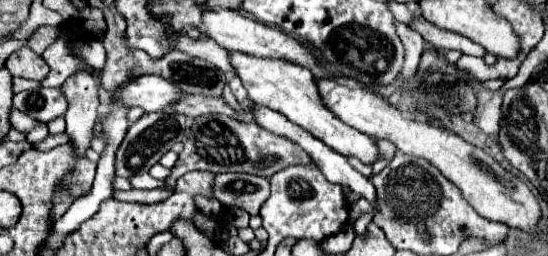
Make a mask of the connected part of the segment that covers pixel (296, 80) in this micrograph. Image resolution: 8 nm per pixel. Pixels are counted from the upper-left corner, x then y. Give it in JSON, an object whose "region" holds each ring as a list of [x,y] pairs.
{"region":[[[229,51],[229,63],[231,63],[235,75],[241,79],[243,87],[247,89],[247,95],[251,101],[283,113],[289,121],[307,129],[311,135],[315,135],[325,145],[329,145],[331,149],[335,149],[337,153],[341,153],[345,157],[353,155],[353,157],[361,159],[363,163],[375,163],[377,161],[377,143],[369,135],[345,125],[343,121],[339,121],[321,103],[313,73],[309,69],[299,67],[297,63],[285,61],[285,59],[253,57],[253,55],[245,55],[239,51]]]}

